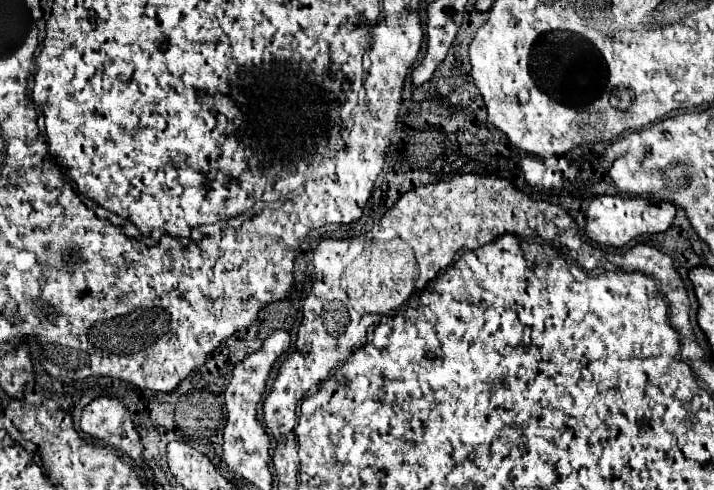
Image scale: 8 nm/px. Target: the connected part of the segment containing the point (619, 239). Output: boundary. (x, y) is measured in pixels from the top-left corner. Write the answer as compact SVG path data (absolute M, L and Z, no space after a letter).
M597 196L585 212L585 234L597 244L621 248L641 234L665 232L675 218L675 206L671 202L651 202L645 198L621 198L621 196Z

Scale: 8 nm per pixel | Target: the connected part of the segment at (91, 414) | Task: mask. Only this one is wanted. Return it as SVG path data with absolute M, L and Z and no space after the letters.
M107 396L95 398L83 408L81 432L105 442L113 450L121 450L129 458L141 458L139 434L125 406Z

